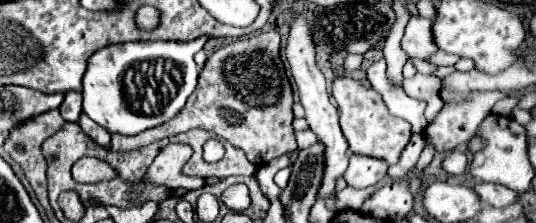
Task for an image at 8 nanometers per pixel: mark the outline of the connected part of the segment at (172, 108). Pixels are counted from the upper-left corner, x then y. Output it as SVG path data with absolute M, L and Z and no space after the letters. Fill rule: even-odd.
M210 37L196 41L132 41L108 45L88 59L84 75L84 113L110 133L136 135L170 121L186 103L198 81L194 53Z

